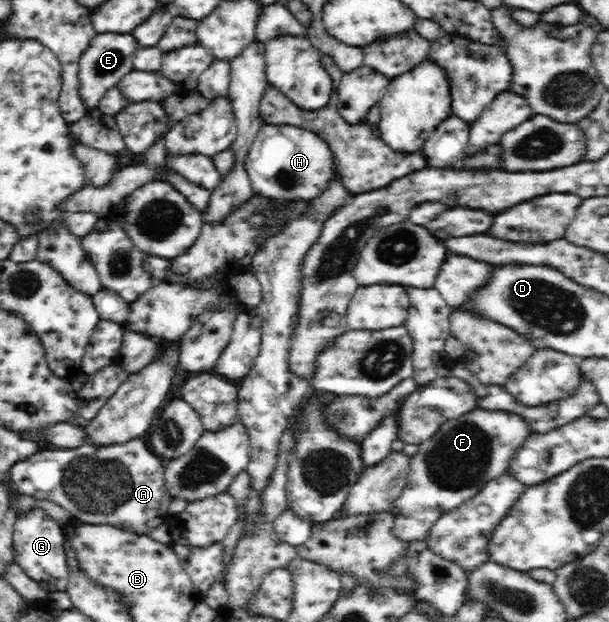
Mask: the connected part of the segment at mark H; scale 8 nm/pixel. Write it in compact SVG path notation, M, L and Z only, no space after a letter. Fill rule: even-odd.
M263 122L245 157L252 189L276 201L312 200L328 189L334 177L334 154L314 130Z

